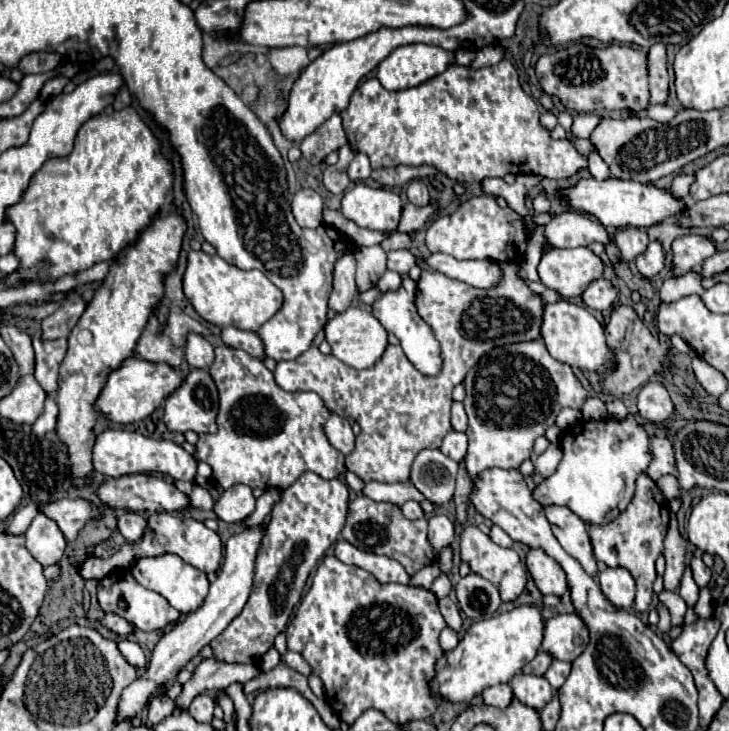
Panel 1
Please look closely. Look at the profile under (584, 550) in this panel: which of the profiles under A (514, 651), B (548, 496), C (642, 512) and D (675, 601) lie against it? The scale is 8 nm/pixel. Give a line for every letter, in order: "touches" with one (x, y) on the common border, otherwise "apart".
A: apart
B: touches (569, 509)
C: touches (591, 545)
D: apart

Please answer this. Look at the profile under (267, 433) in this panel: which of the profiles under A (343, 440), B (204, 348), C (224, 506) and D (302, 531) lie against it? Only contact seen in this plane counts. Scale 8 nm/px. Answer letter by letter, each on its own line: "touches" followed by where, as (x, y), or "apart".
A: touches (327, 438)
B: touches (213, 360)
C: touches (237, 484)
D: touches (316, 474)

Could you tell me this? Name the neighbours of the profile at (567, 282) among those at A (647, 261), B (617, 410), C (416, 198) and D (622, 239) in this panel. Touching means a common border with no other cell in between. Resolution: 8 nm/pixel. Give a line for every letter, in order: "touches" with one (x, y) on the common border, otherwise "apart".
A: apart
B: apart
C: apart
D: apart

